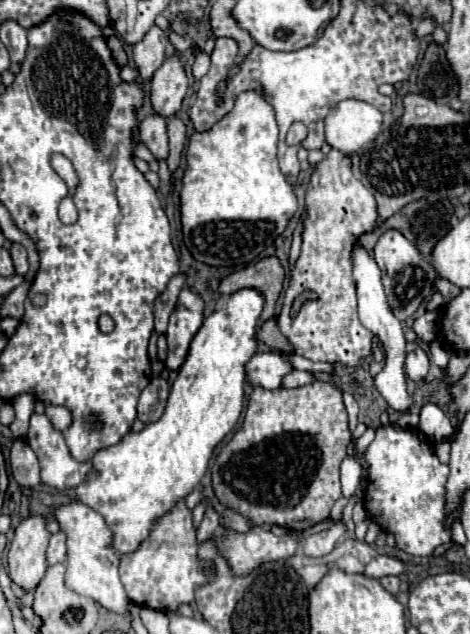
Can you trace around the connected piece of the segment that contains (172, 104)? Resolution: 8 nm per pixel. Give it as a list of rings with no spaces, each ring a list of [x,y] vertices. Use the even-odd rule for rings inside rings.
[[[174,54],[164,60],[164,64],[156,70],[152,78],[150,102],[154,112],[164,118],[172,118],[182,106],[186,90],[188,90],[188,78],[178,56]]]

